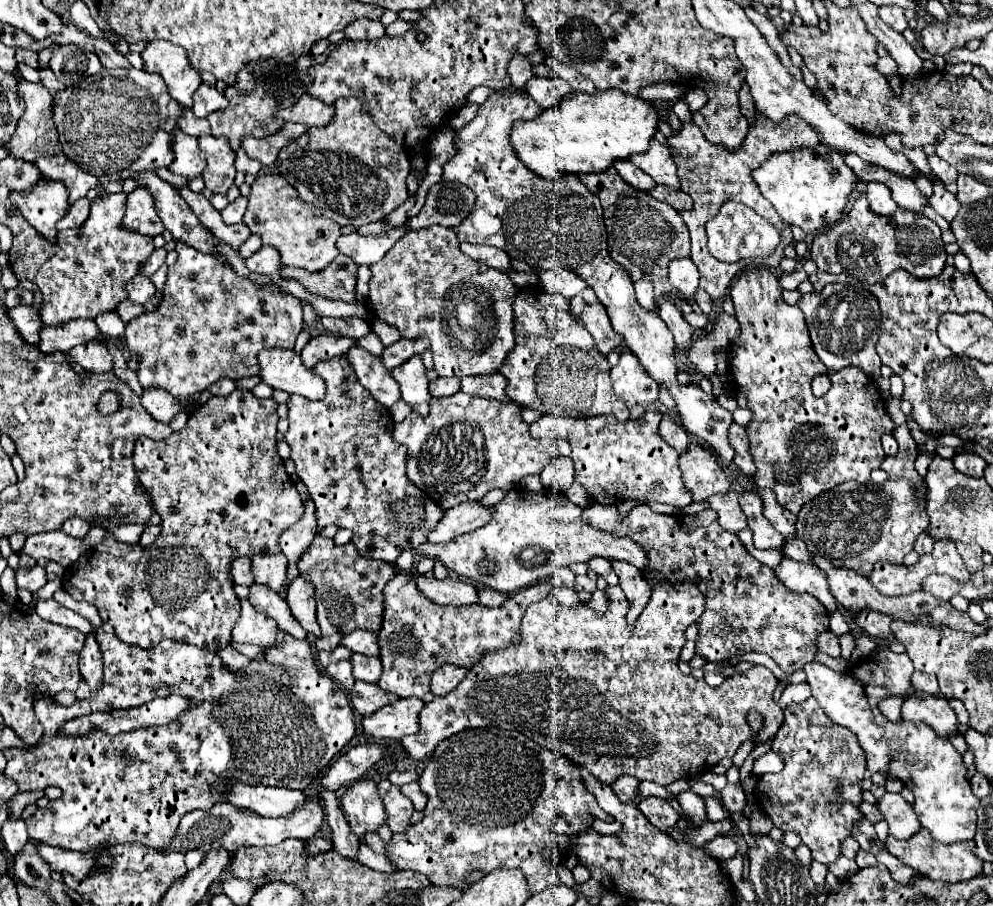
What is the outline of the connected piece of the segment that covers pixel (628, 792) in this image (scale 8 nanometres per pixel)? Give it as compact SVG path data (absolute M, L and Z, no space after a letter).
M624 775L624 777L618 777L612 785L612 791L616 793L616 797L622 801L622 803L628 803L634 799L636 795L636 789L638 789L640 781L636 777L630 777L630 775Z

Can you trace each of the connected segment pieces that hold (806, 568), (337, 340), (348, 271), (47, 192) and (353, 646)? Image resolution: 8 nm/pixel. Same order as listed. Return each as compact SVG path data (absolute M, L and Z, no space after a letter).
M782 557L774 573L790 591L814 595L828 609L828 613L836 611L836 601L834 595L830 593L830 587L826 585L826 575L820 573L820 569L814 569L814 565Z
M324 333L324 335L316 335L310 339L310 343L302 349L302 361L308 369L312 369L316 363L326 361L330 357L336 355L344 355L348 353L352 347L356 347L358 341L354 339L346 339L346 337L334 337L332 333Z
M338 255L326 271L310 273L300 267L282 267L280 275L284 279L298 279L306 291L324 297L354 303L356 301L356 269L358 265L346 255Z
M42 179L36 187L26 195L12 191L10 199L20 207L24 219L50 243L56 241L58 229L56 223L68 213L68 193L62 181Z
M354 631L348 633L342 639L342 645L348 647L354 653L362 653L362 655L380 655L380 647L378 647L378 635L376 633L366 633L366 631Z

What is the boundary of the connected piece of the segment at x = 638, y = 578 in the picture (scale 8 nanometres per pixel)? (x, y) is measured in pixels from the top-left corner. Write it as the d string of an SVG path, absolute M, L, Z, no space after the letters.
M614 561L612 563L616 575L620 577L620 587L630 603L630 611L628 611L628 621L634 623L640 613L644 611L644 607L650 601L650 591L652 591L652 583L644 577L644 573L640 569L636 569L630 563L624 561Z

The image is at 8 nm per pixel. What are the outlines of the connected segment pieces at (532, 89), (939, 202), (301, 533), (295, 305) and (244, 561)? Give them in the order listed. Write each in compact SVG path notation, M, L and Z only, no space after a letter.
M532 77L528 81L528 87L526 87L526 93L530 97L534 97L536 105L540 105L542 109L548 109L548 107L554 107L558 101L560 101L560 95L552 83L552 79L542 79L542 77Z
M934 185L934 195L928 199L928 203L946 221L952 221L956 217L958 209L960 209L960 203L956 201L956 195L946 191L942 185Z
M306 497L302 519L298 523L294 523L292 527L288 527L280 535L282 553L288 557L288 563L290 563L290 581L294 577L298 577L298 569L296 569L298 557L310 545L310 541L314 539L316 531L318 531L318 525L316 525L316 517L314 517L314 503L312 503L310 497Z
M184 241L176 243L178 261L168 267L168 277L162 289L162 301L156 311L142 313L126 323L126 343L132 355L140 355L138 361L138 381L144 389L164 387L178 399L188 399L196 391L208 389L222 377L242 379L260 373L258 353L262 349L282 347L294 349L296 337L304 327L302 303L294 295L282 291L274 283L258 283L248 277L238 275L222 259L202 253Z
M240 557L238 561L234 561L232 579L236 585L248 585L250 587L254 583L254 575L250 569L250 557Z

